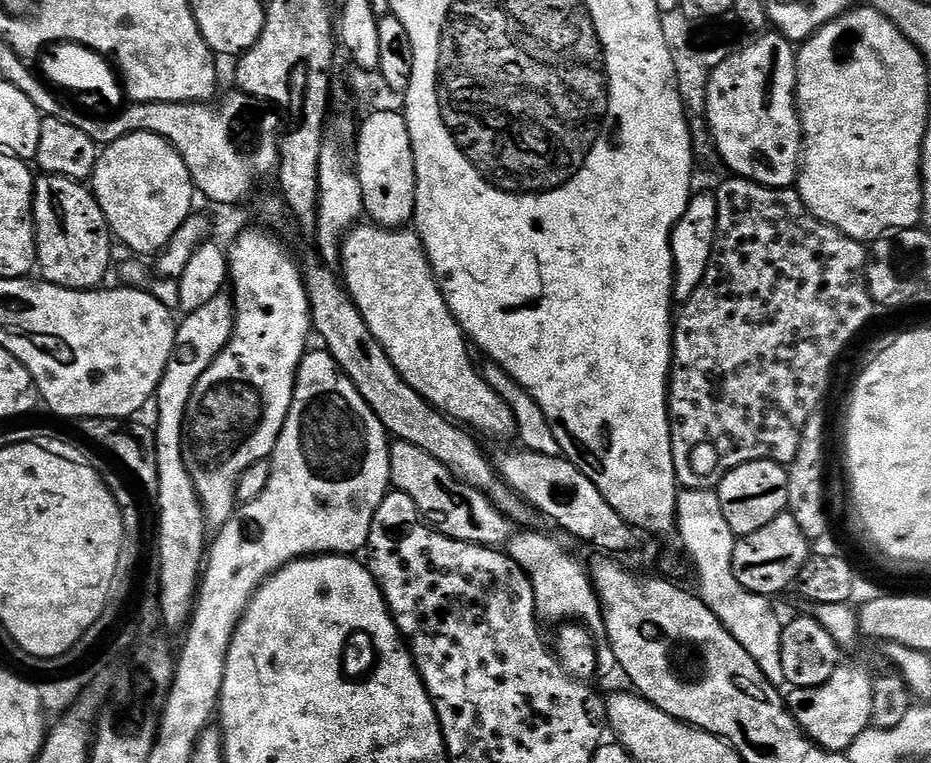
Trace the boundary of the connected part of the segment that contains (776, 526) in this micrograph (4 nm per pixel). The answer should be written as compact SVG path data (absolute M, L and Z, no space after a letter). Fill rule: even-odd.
M778 515L762 529L737 539L732 554L734 578L754 594L776 598L779 592L791 589L797 583L797 576L810 557L808 548L810 541L802 534L798 522L790 515Z

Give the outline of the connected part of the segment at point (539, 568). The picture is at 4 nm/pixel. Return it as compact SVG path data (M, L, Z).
M520 530L506 547L506 555L528 576L534 590L537 617L541 621L575 622L585 629L593 628L597 634L603 633L604 616L600 613L600 599L596 596L586 564L571 556L554 537L544 532L528 531L532 530Z

